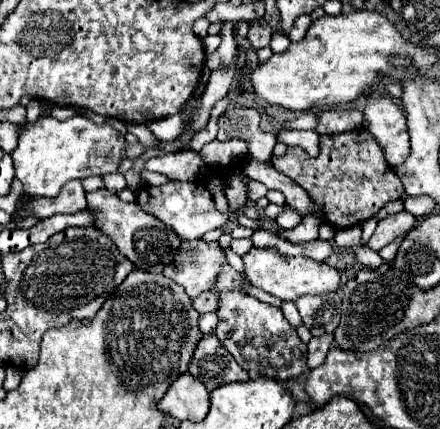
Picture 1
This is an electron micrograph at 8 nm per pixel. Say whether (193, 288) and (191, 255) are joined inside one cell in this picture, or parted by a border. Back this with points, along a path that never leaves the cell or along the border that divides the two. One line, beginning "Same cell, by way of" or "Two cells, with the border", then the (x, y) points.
Same cell, by way of (186, 267)

